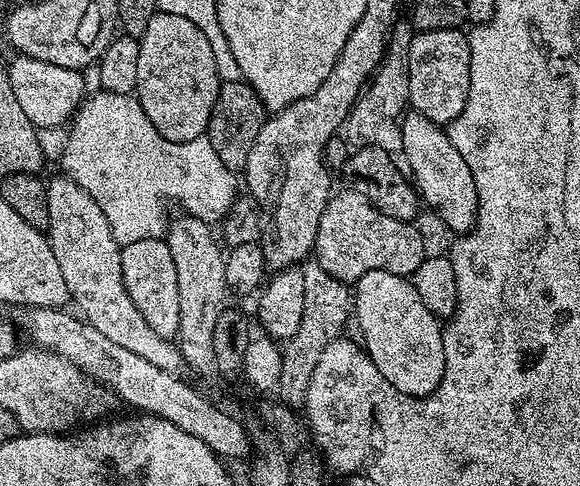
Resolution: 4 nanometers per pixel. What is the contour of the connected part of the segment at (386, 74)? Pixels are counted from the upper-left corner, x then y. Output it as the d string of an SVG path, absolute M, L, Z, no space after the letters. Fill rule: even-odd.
M402 18L390 30L390 42L386 46L386 55L378 65L368 87L359 96L350 112L350 118L344 125L344 136L351 149L376 146L388 150L395 158L402 156L404 138L402 123L410 108L408 94L408 46L412 42L416 29L409 19Z

